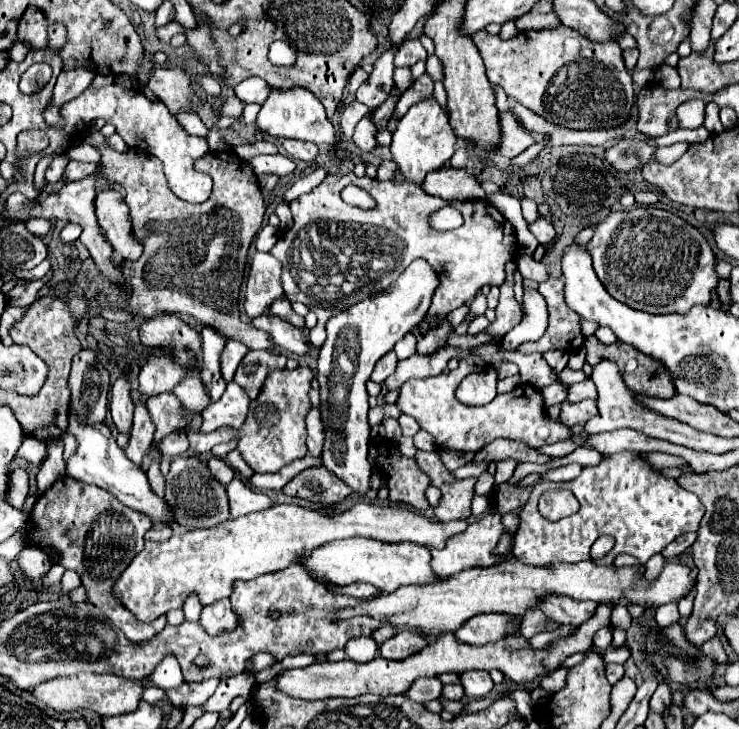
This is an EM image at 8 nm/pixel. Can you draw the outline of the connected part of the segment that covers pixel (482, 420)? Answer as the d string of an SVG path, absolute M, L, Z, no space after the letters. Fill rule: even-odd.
M471 353L465 359L459 359L459 367L451 371L449 375L437 375L423 381L407 381L401 385L401 393L397 399L397 407L401 413L413 417L421 429L431 433L437 441L437 447L441 449L453 449L453 451L479 451L497 437L523 441L531 447L541 447L547 443L557 443L571 439L573 431L561 423L553 423L543 415L541 407L541 395L539 391L530 386L525 391L520 391L523 385L509 393L497 394L495 399L484 406L467 406L455 399L455 389L461 383L461 379L475 369L485 369L487 363L477 355Z

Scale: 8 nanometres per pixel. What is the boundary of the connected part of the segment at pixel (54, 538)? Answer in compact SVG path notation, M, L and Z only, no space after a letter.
M63 477L35 503L27 521L25 541L27 545L41 547L61 567L79 573L81 585L87 589L87 601L99 607L129 641L141 643L155 637L165 627L165 617L157 617L157 621L149 623L137 621L131 611L123 609L123 605L115 601L115 593L111 593L111 589L115 587L119 573L123 573L135 555L143 551L143 537L151 527L153 521L147 515L127 509L111 493L95 485L75 481L73 477Z

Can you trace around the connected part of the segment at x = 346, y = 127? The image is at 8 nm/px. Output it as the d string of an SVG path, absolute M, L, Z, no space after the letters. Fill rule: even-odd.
M353 101L351 105L347 105L347 107L343 109L343 113L341 113L341 131L343 131L343 135L345 135L347 139L353 137L353 131L355 131L355 127L357 127L357 123L359 123L365 115L369 115L369 111L371 111L371 109L367 109L367 105L357 103L357 101Z

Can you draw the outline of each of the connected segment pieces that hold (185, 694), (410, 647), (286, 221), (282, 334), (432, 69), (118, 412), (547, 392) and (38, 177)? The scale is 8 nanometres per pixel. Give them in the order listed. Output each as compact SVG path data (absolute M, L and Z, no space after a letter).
M207 679L203 683L183 683L179 689L167 691L167 697L173 701L175 707L189 707L205 703L215 689L219 687L219 679Z
M399 631L393 639L387 639L381 647L379 647L379 653L381 657L385 659L391 659L391 661L401 661L401 659L407 659L411 657L413 653L417 653L419 649L423 649L427 645L427 641L413 633L413 631Z
M279 203L279 207L275 209L277 217L279 217L279 229L281 231L287 231L291 227L291 211L289 211L289 205L287 203Z
M267 309L267 313L261 313L259 317L255 317L253 325L257 329L267 331L271 335L271 339L275 341L275 345L285 349L285 351L291 351L295 355L305 355L307 349L309 349L303 329L289 325L281 317L273 315L269 309Z
M428 56L426 60L426 73L435 81L442 81L443 79L443 66L441 61L435 56Z
M123 373L119 375L119 379L111 387L109 411L111 411L113 423L123 433L131 431L131 419L133 419L133 409L135 409L135 403L131 399L131 389L133 389L131 377L123 377Z
M553 383L553 385L547 385L541 389L541 395L543 395L543 407L549 409L551 405L557 405L561 403L565 397L567 397L567 391L563 385L559 383Z
M51 154L44 156L38 163L34 174L34 184L39 190L43 190L45 186L45 170L49 166L50 162L57 157L58 154Z

